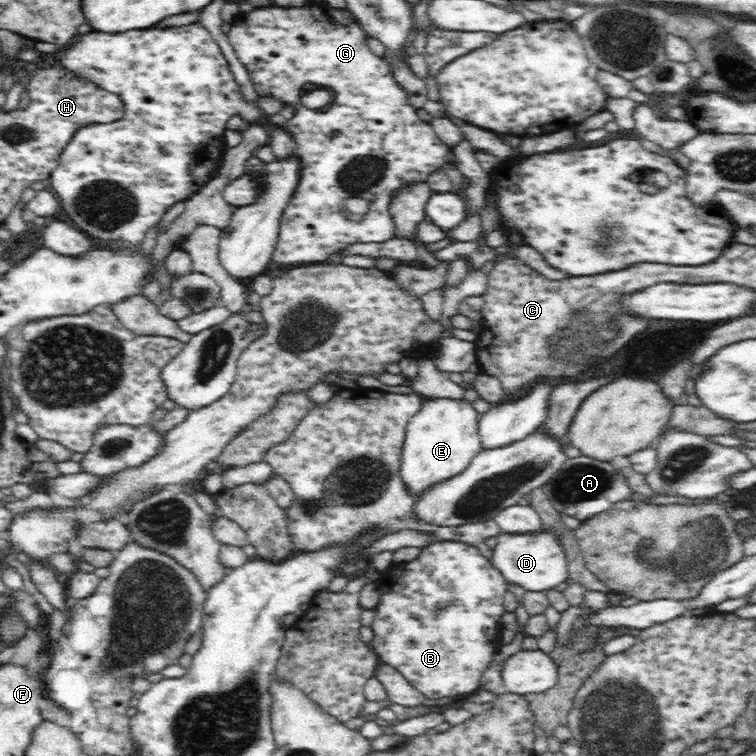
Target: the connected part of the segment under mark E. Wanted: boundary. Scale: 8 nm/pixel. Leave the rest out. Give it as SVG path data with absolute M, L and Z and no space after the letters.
M425 399L421 409L410 420L405 434L405 442L402 448L398 476L402 484L406 485L406 492L415 500L420 500L430 489L445 484L451 478L464 474L468 470L473 458L482 450L482 438L479 434L480 414L468 401L450 401Z

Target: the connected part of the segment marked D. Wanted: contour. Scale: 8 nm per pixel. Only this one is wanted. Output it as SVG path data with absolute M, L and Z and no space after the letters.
M542 527L526 534L502 533L496 538L491 563L503 574L508 584L536 593L551 590L569 578L568 550L565 550L564 537L556 527Z

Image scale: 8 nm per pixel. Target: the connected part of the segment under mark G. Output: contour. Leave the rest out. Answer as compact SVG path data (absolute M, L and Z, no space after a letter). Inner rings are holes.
M312 1L311 4L318 4L318 6L296 6L294 8L276 8L276 6L266 6L252 10L248 14L242 14L234 20L234 24L227 32L228 40L234 47L237 57L245 66L251 82L258 94L262 97L274 96L275 99L281 101L285 105L289 105L294 109L295 115L287 122L286 129L292 135L292 138L298 144L296 150L297 156L303 162L301 181L298 188L295 190L294 196L290 199L289 205L283 212L280 232L278 237L278 244L273 252L274 262L278 264L300 264L300 262L324 262L330 254L338 252L344 254L342 250L350 250L356 244L366 244L366 242L386 242L390 238L396 236L395 222L390 214L390 205L392 199L406 187L411 187L416 183L428 182L429 178L434 173L442 172L442 164L454 164L454 153L452 153L453 145L442 142L435 133L434 127L430 123L423 122L416 115L417 108L410 104L409 93L407 93L391 76L390 66L382 57L377 57L366 45L366 38L368 34L365 32L364 26L357 21L357 18L350 12L349 8L338 9L330 8L322 2ZM346 198L364 198L369 202L369 211L356 220L348 219L344 215L342 200Z

